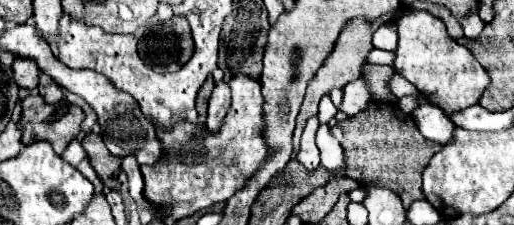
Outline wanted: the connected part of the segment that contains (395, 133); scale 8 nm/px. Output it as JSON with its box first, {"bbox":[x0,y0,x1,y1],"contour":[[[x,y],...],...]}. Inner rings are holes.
{"bbox":[331,101,443,207],"contour":[[[373,101],[368,103],[367,107],[356,116],[338,122],[331,129],[331,134],[341,143],[342,147],[345,147],[347,165],[341,173],[345,173],[347,177],[352,179],[357,179],[363,185],[381,183],[381,187],[387,187],[393,193],[397,193],[403,199],[405,207],[409,207],[415,199],[423,199],[421,173],[423,173],[425,165],[429,163],[429,159],[437,151],[443,149],[443,145],[427,141],[419,133],[413,119],[409,123],[403,121],[403,127],[401,127],[399,107],[379,105]]]}

